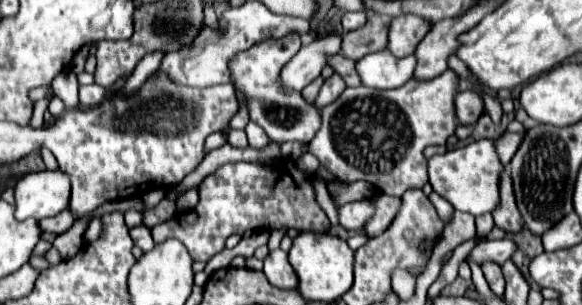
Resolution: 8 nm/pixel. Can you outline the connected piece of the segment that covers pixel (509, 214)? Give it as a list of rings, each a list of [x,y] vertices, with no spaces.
[[[508,169],[502,173],[500,177],[500,209],[496,209],[494,215],[494,223],[496,227],[504,229],[506,233],[518,233],[522,231],[522,215],[518,215],[518,207],[516,207],[516,199],[514,199],[514,189],[512,189],[512,179]]]

